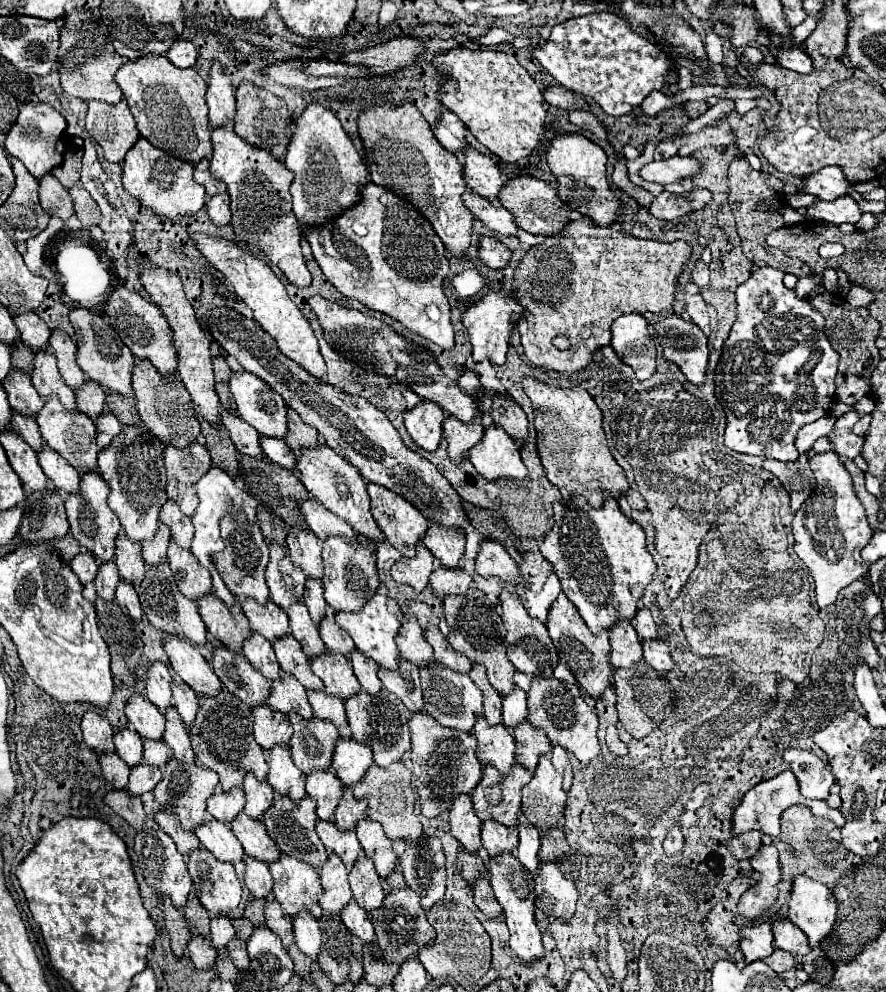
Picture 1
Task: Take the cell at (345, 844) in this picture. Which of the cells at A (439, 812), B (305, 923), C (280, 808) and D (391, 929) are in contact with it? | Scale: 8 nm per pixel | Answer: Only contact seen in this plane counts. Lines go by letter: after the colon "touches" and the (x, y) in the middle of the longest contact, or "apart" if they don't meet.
A: apart
B: apart
C: touches (319, 836)
D: apart

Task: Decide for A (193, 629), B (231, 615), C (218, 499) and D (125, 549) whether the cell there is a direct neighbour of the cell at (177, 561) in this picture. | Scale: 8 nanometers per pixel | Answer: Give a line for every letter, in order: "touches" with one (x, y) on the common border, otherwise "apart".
A: touches (177, 584)
B: touches (204, 595)
C: touches (202, 566)
D: apart

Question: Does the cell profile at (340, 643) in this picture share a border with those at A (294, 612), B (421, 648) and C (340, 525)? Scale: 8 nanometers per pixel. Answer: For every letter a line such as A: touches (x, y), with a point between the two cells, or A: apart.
A: touches (321, 638)
B: apart
C: apart

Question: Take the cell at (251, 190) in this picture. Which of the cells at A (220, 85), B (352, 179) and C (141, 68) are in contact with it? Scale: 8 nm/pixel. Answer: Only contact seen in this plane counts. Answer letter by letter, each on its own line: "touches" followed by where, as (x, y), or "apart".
A: touches (222, 126)
B: touches (290, 193)
C: touches (211, 143)

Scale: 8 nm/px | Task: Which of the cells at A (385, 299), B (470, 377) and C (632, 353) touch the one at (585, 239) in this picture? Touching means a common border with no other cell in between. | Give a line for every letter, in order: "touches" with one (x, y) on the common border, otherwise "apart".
A: apart
B: apart
C: touches (618, 317)

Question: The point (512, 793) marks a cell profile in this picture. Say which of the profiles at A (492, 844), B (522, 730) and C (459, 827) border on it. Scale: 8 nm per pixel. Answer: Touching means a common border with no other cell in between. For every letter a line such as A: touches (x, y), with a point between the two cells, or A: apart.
A: touches (498, 822)
B: touches (525, 767)
C: touches (473, 808)

